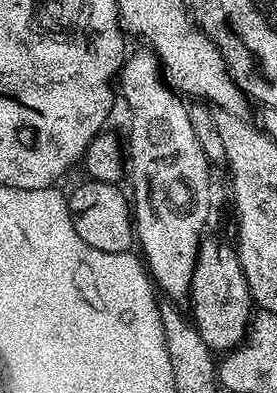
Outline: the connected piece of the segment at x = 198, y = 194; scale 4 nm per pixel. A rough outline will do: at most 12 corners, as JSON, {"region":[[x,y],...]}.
{"region":[[129,52],[128,183],[145,270],[189,296],[210,167],[183,96]]}

